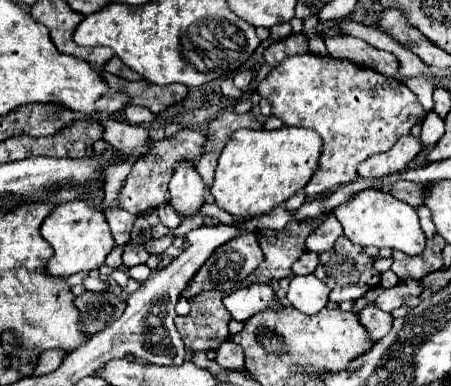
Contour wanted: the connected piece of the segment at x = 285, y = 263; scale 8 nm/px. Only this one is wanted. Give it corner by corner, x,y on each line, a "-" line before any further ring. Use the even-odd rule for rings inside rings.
291,222
285,230
257,230
255,236
263,248
265,260
255,270
253,278
259,284
269,284
273,278
289,278
291,264
307,252
305,238
313,232
313,222

